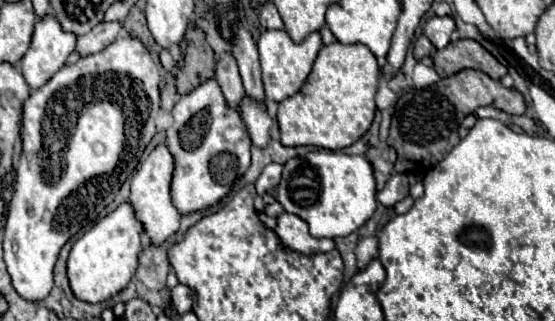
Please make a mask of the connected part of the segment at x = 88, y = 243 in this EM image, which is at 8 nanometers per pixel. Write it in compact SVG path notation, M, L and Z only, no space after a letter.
M128 201L118 205L88 233L84 233L74 243L68 257L68 279L76 297L88 303L100 303L122 291L136 271L138 253L142 251L142 233L144 225Z

